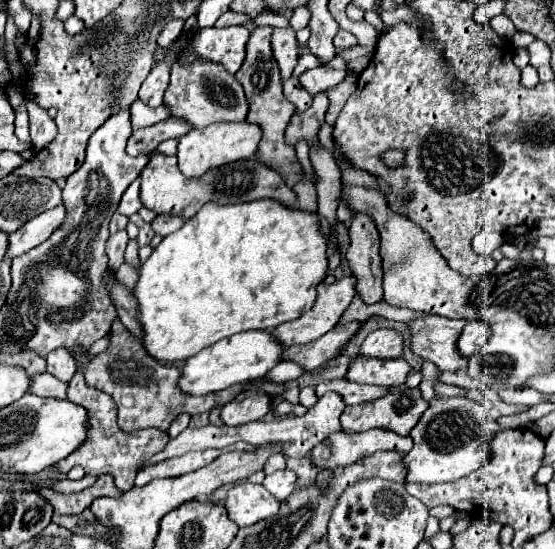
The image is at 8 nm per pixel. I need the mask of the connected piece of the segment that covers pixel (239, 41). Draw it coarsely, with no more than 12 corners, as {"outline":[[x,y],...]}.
{"outline":[[203,28],[189,60],[221,62],[235,74],[245,60],[249,30]]}

